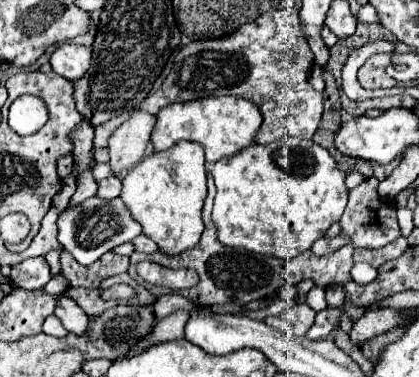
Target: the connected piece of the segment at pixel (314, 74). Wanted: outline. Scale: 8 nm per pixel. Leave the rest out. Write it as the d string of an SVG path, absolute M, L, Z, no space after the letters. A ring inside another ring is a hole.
M313 63L313 67L309 69L309 81L311 85L317 89L317 91L323 91L325 89L325 81L321 77L321 67L317 67L317 63Z

